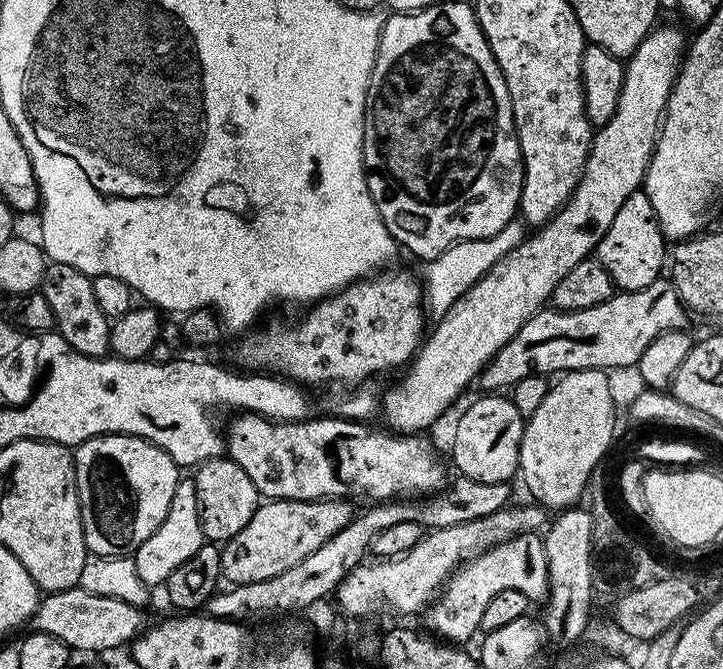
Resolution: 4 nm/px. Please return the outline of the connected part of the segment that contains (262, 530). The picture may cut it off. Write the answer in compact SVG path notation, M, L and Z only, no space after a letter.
M269 500L259 505L250 522L220 548L220 571L229 585L266 582L302 558L310 558L318 546L330 542L338 530L352 521L353 501L343 500Z

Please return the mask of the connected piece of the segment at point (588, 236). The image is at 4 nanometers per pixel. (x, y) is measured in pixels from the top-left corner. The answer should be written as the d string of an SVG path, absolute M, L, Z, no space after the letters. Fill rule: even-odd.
M660 28L649 32L631 56L627 57L624 66L622 94L618 94L618 108L610 122L599 125L595 129L592 145L586 158L584 172L580 175L578 186L572 192L562 208L559 208L547 224L537 227L533 234L525 235L516 248L496 262L468 290L461 294L444 316L435 321L436 329L421 343L414 359L407 365L408 373L397 388L392 388L382 396L382 412L388 415L387 427L396 434L420 434L428 428L460 395L468 383L475 381L480 373L492 363L492 359L526 326L526 322L534 313L541 311L551 301L554 286L578 266L578 262L589 259L595 253L598 242L606 230L610 230L610 222L622 210L622 202L630 198L630 194L641 191L644 175L656 145L656 133L660 130L660 121L664 107L670 98L670 90L676 81L676 73L682 63L686 51L686 36L676 28Z

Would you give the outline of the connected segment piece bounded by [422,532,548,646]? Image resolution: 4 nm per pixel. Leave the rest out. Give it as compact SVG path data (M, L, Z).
M525 532L510 540L503 540L478 556L464 561L452 571L447 584L423 613L423 627L433 637L457 646L480 632L482 614L494 594L507 588L520 588L530 602L543 601L548 595L548 567L544 541L537 533Z

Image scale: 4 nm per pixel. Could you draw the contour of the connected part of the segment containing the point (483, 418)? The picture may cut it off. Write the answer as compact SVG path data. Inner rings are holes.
M484 394L461 414L456 424L456 433L452 436L455 471L478 482L509 483L520 467L520 443L525 423L525 417L518 414L507 395Z

